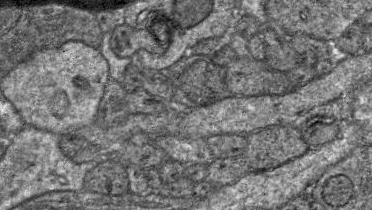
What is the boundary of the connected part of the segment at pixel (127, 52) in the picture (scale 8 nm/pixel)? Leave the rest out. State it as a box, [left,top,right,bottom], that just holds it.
[110,24,165,58]

